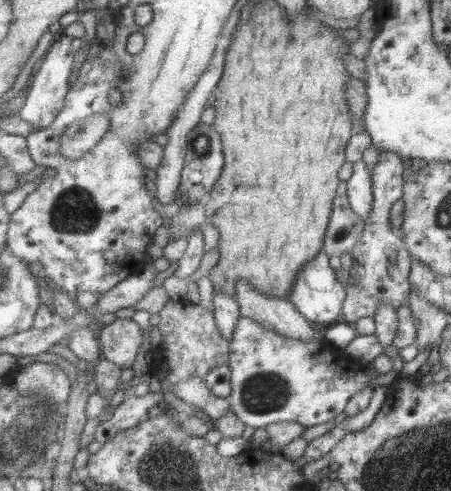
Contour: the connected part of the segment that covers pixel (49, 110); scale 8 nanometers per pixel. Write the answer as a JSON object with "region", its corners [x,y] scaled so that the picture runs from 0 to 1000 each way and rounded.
{"region":[[[135,65],[124,73],[109,102],[89,122],[86,147],[73,155],[60,185],[58,210],[35,230],[51,246],[69,251],[73,267],[109,263],[122,251],[131,232],[144,218],[153,183],[153,159],[157,159],[157,138],[166,126],[166,110],[177,100],[180,75],[164,79]]]}

